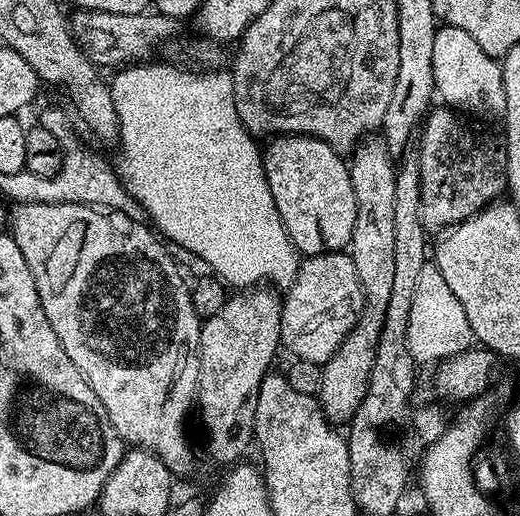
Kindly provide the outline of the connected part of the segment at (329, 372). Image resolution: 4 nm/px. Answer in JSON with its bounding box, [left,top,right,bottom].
[319,138,397,422]

